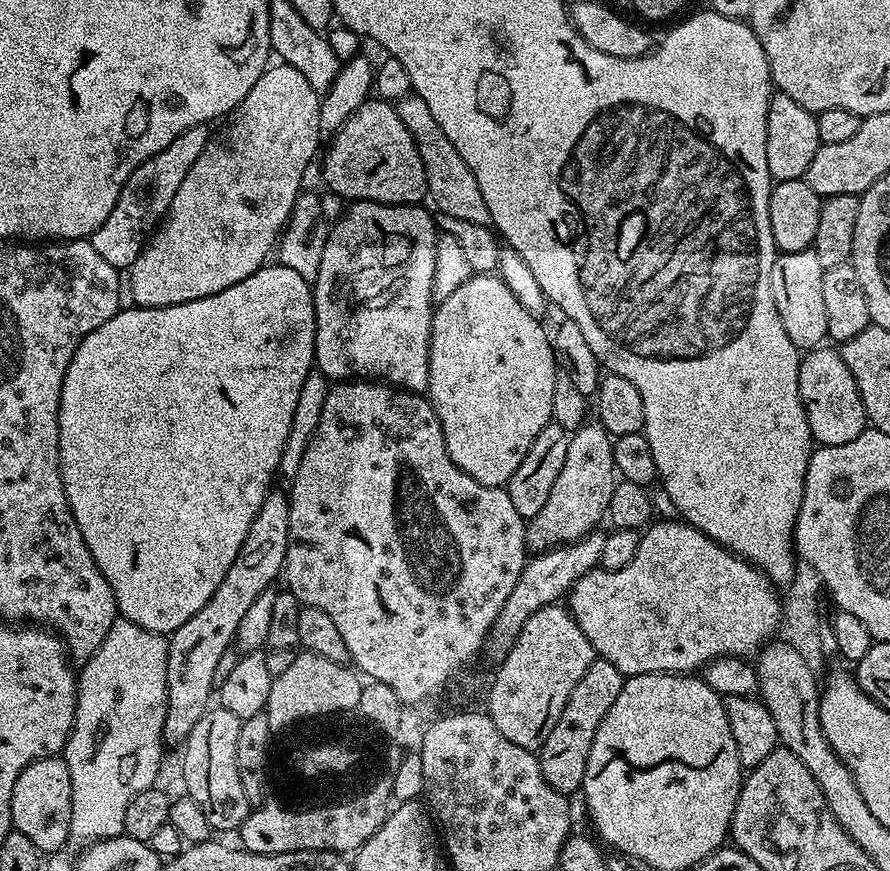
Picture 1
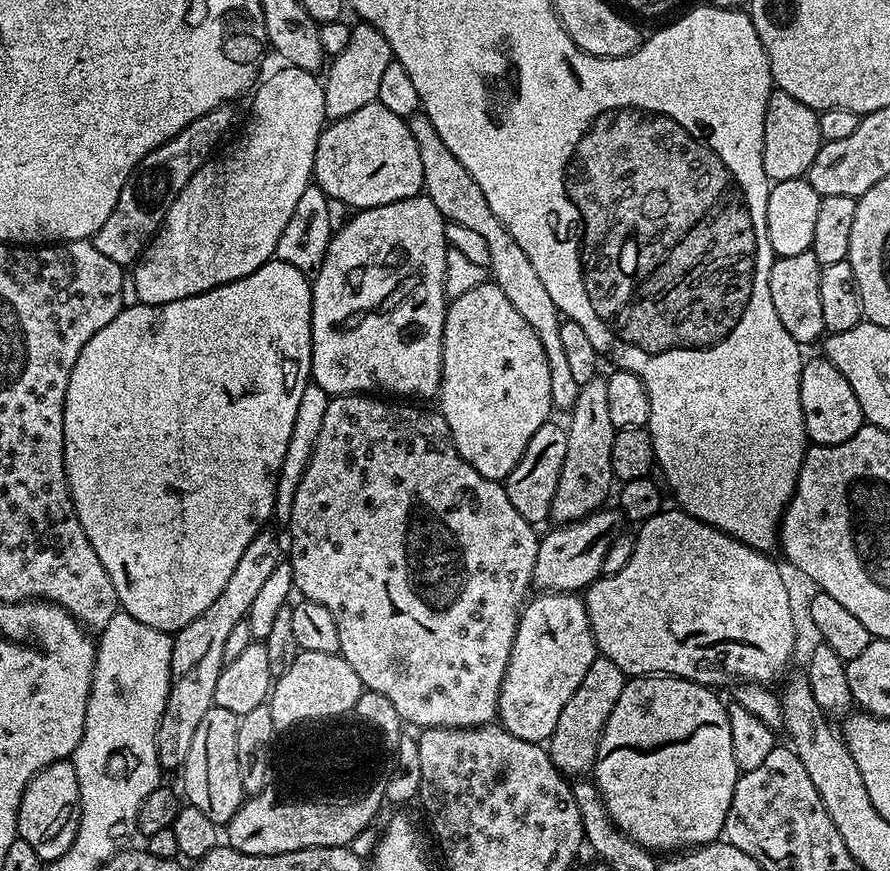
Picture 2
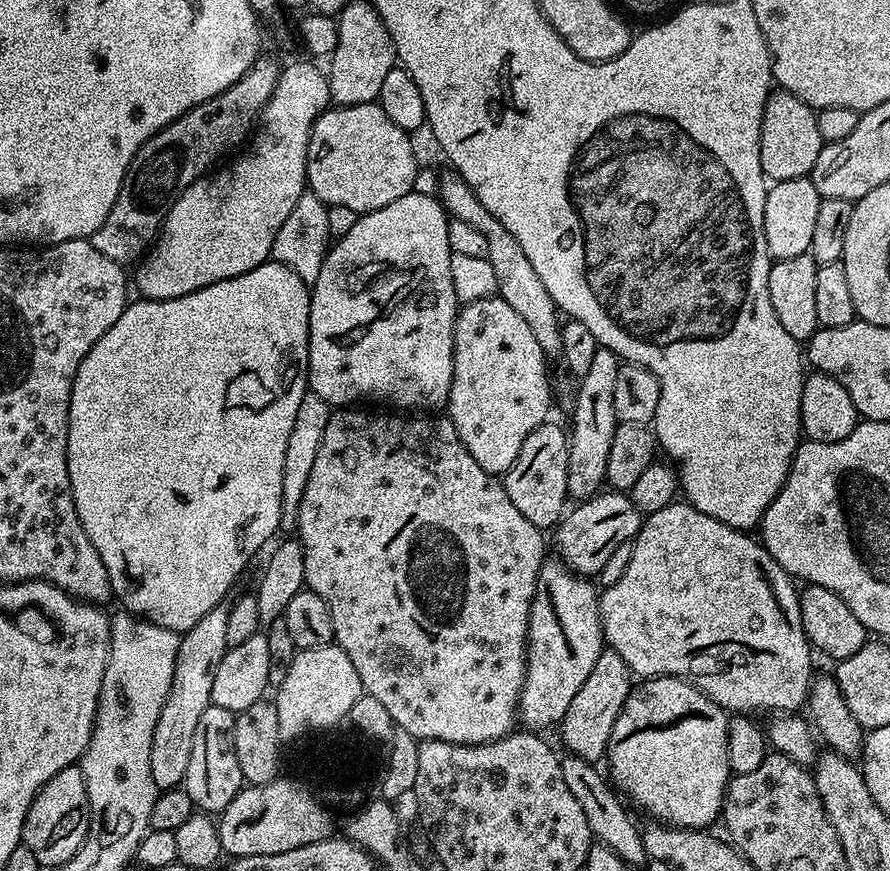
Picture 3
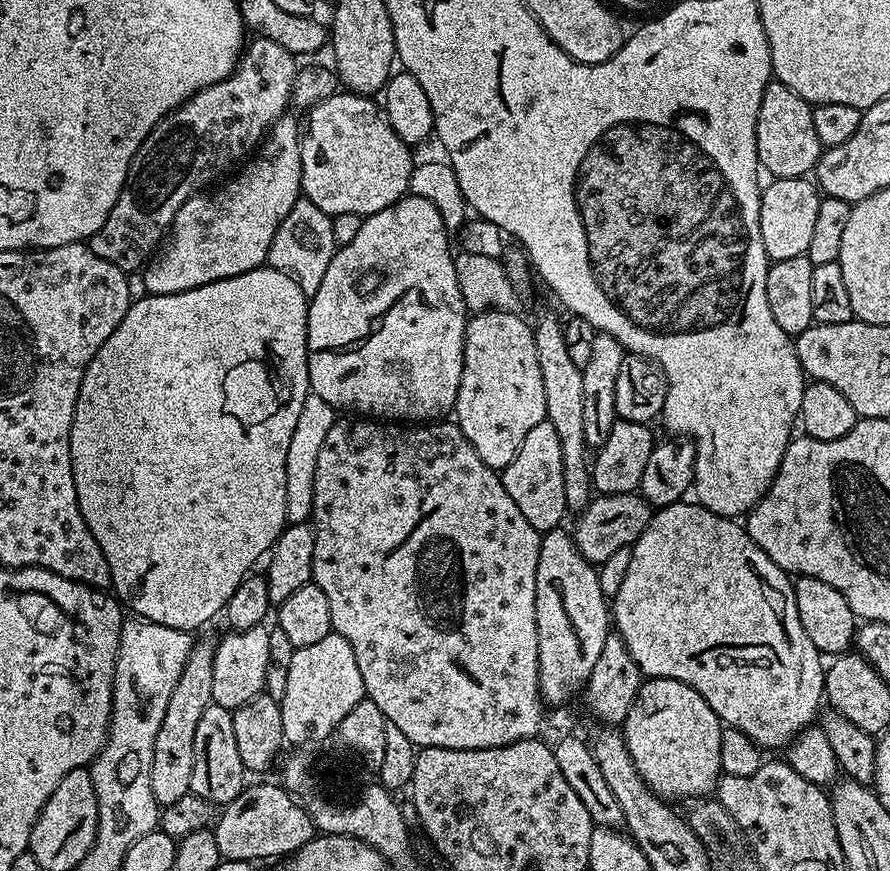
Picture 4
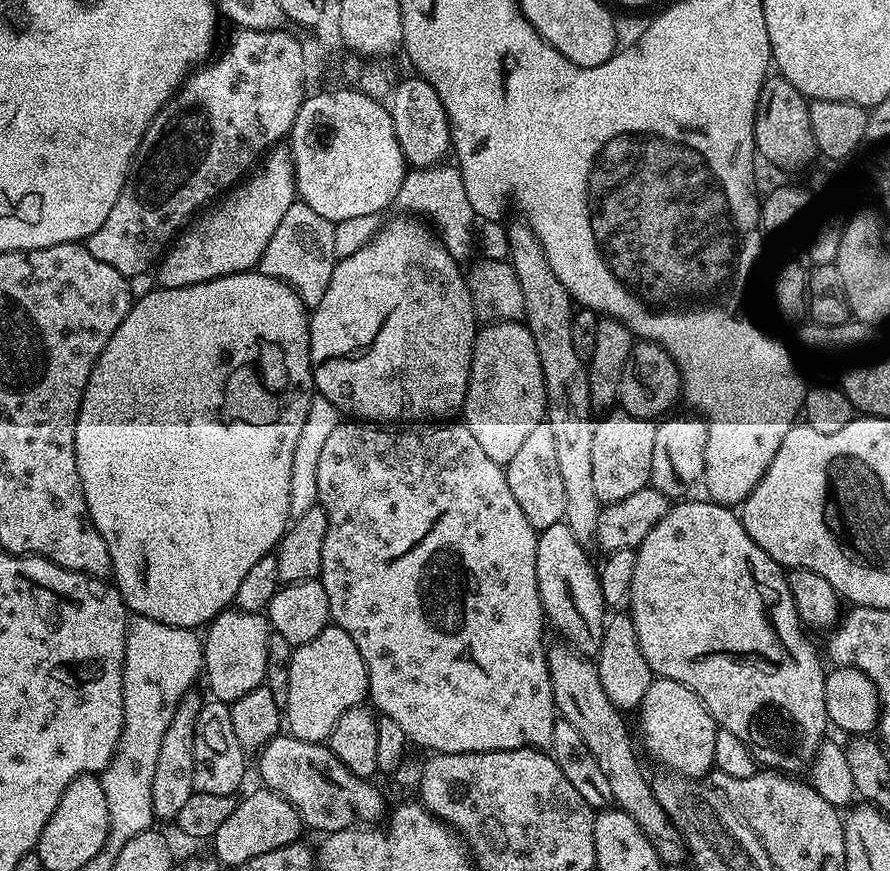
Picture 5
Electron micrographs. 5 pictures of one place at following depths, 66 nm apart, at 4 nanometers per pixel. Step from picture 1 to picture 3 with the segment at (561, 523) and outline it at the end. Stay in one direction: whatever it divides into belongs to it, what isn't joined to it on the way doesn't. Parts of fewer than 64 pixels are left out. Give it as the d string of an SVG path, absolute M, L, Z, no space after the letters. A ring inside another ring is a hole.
M597 347L590 370L579 377L576 406L572 412L572 428L568 441L568 495L583 502L597 495L606 484L606 461L614 443L617 418L614 414L614 378L618 378L621 359L609 348Z

